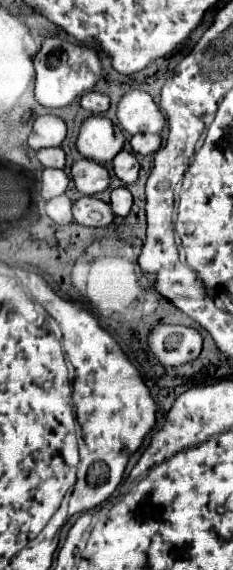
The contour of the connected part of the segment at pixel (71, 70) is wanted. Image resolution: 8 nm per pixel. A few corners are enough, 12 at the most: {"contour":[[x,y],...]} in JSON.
{"contour":[[58,36],[34,56],[36,100],[62,108],[102,78],[92,46]]}

